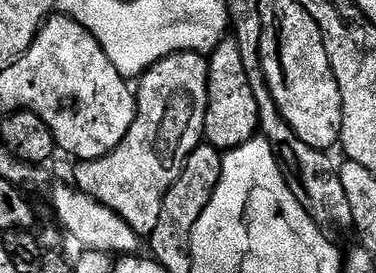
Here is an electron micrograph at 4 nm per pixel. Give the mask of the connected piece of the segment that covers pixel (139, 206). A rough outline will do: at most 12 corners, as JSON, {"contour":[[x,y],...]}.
{"contour":[[175,52],[135,85],[113,152],[75,187],[151,237],[204,140],[208,56]]}

